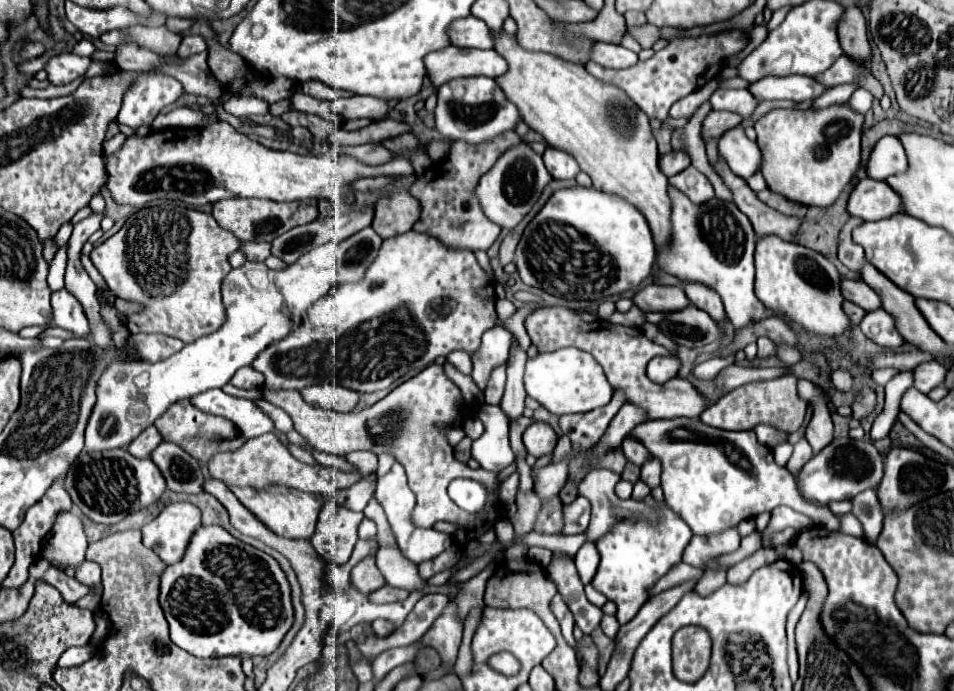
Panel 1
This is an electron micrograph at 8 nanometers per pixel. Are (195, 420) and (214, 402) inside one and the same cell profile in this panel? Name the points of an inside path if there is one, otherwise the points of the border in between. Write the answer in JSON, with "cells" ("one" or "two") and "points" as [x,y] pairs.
{"cells":"two","points":[[189,399],[197,410],[229,419],[235,425],[235,428],[239,429],[241,436],[245,440]]}

